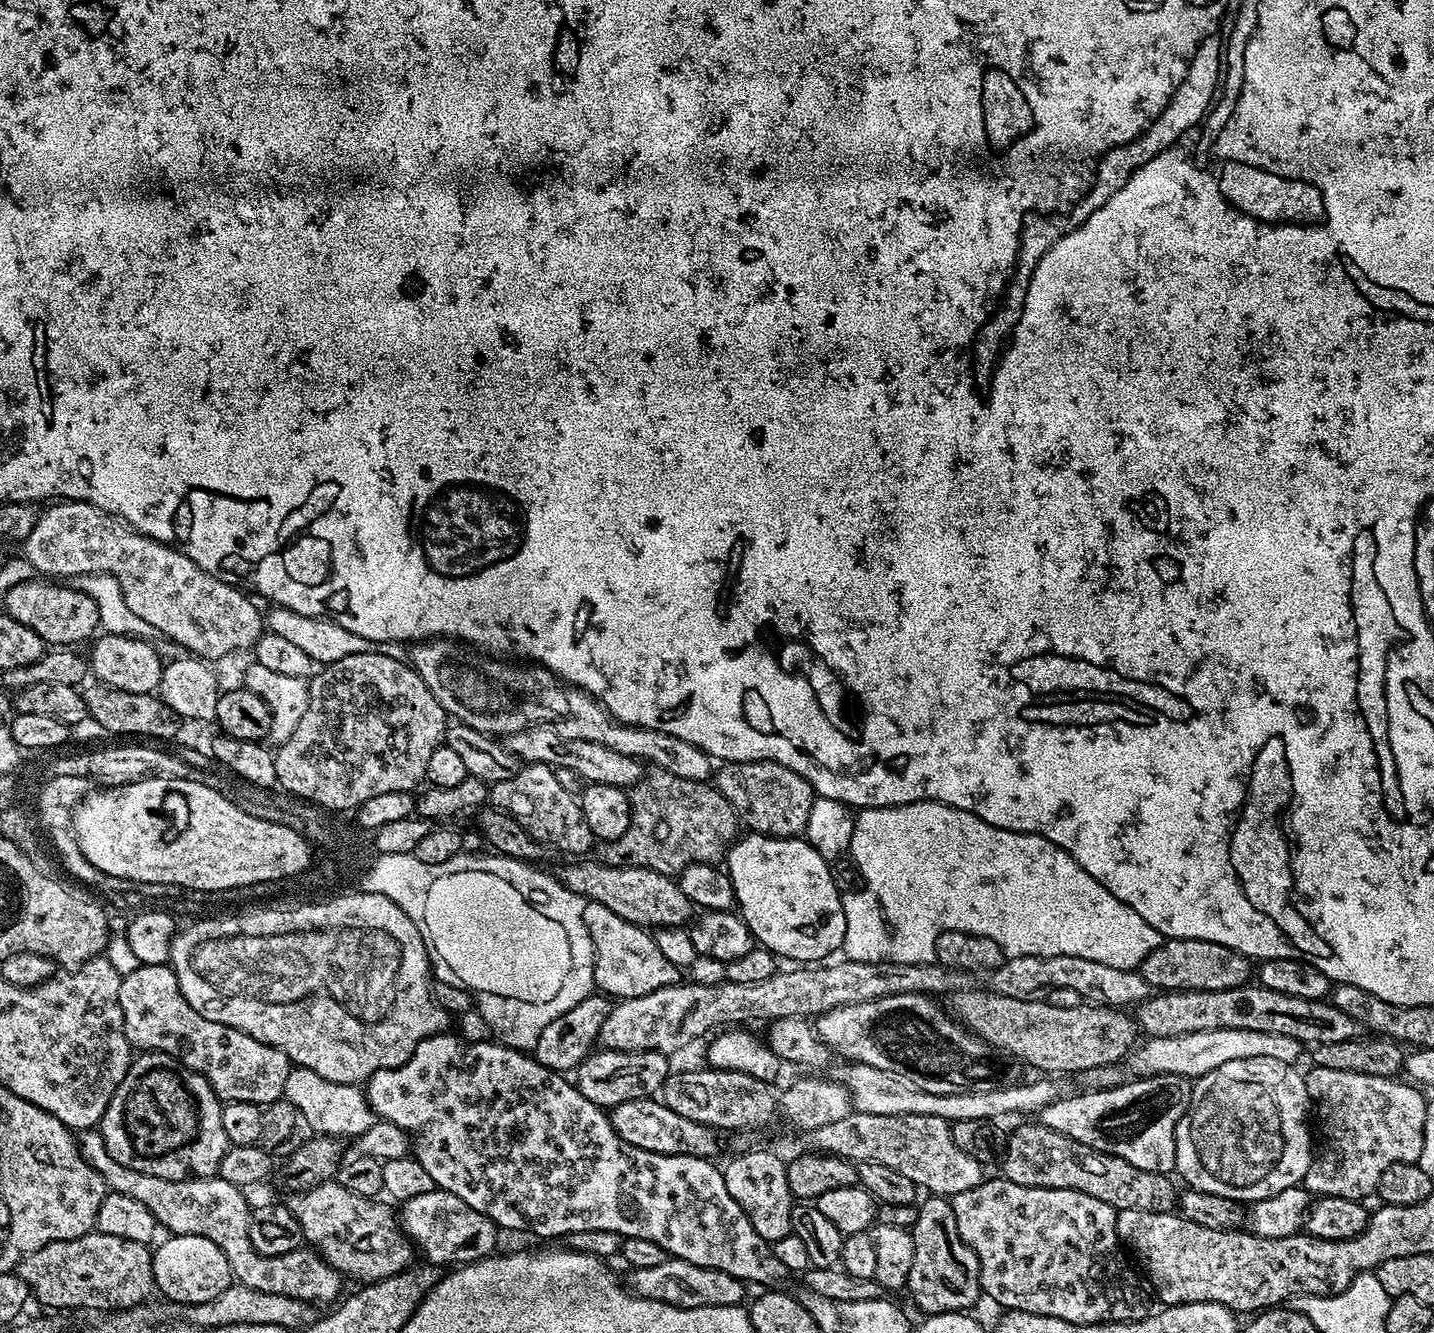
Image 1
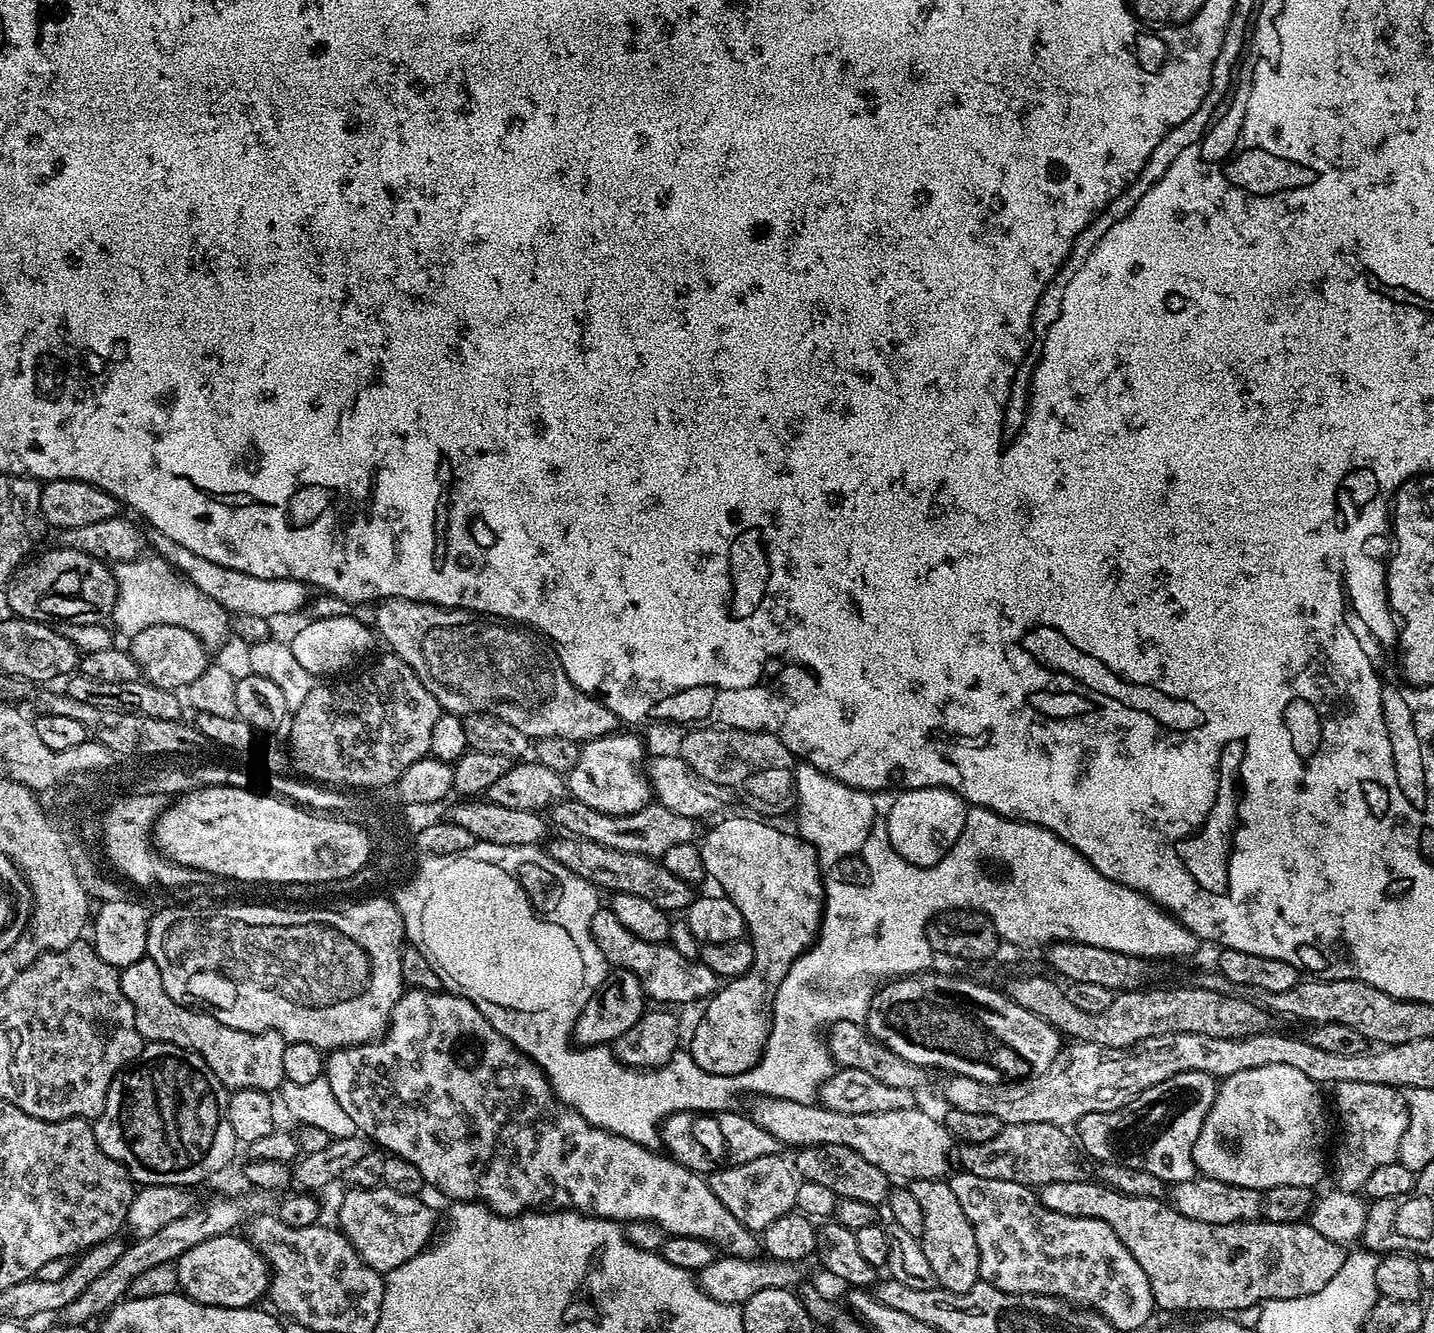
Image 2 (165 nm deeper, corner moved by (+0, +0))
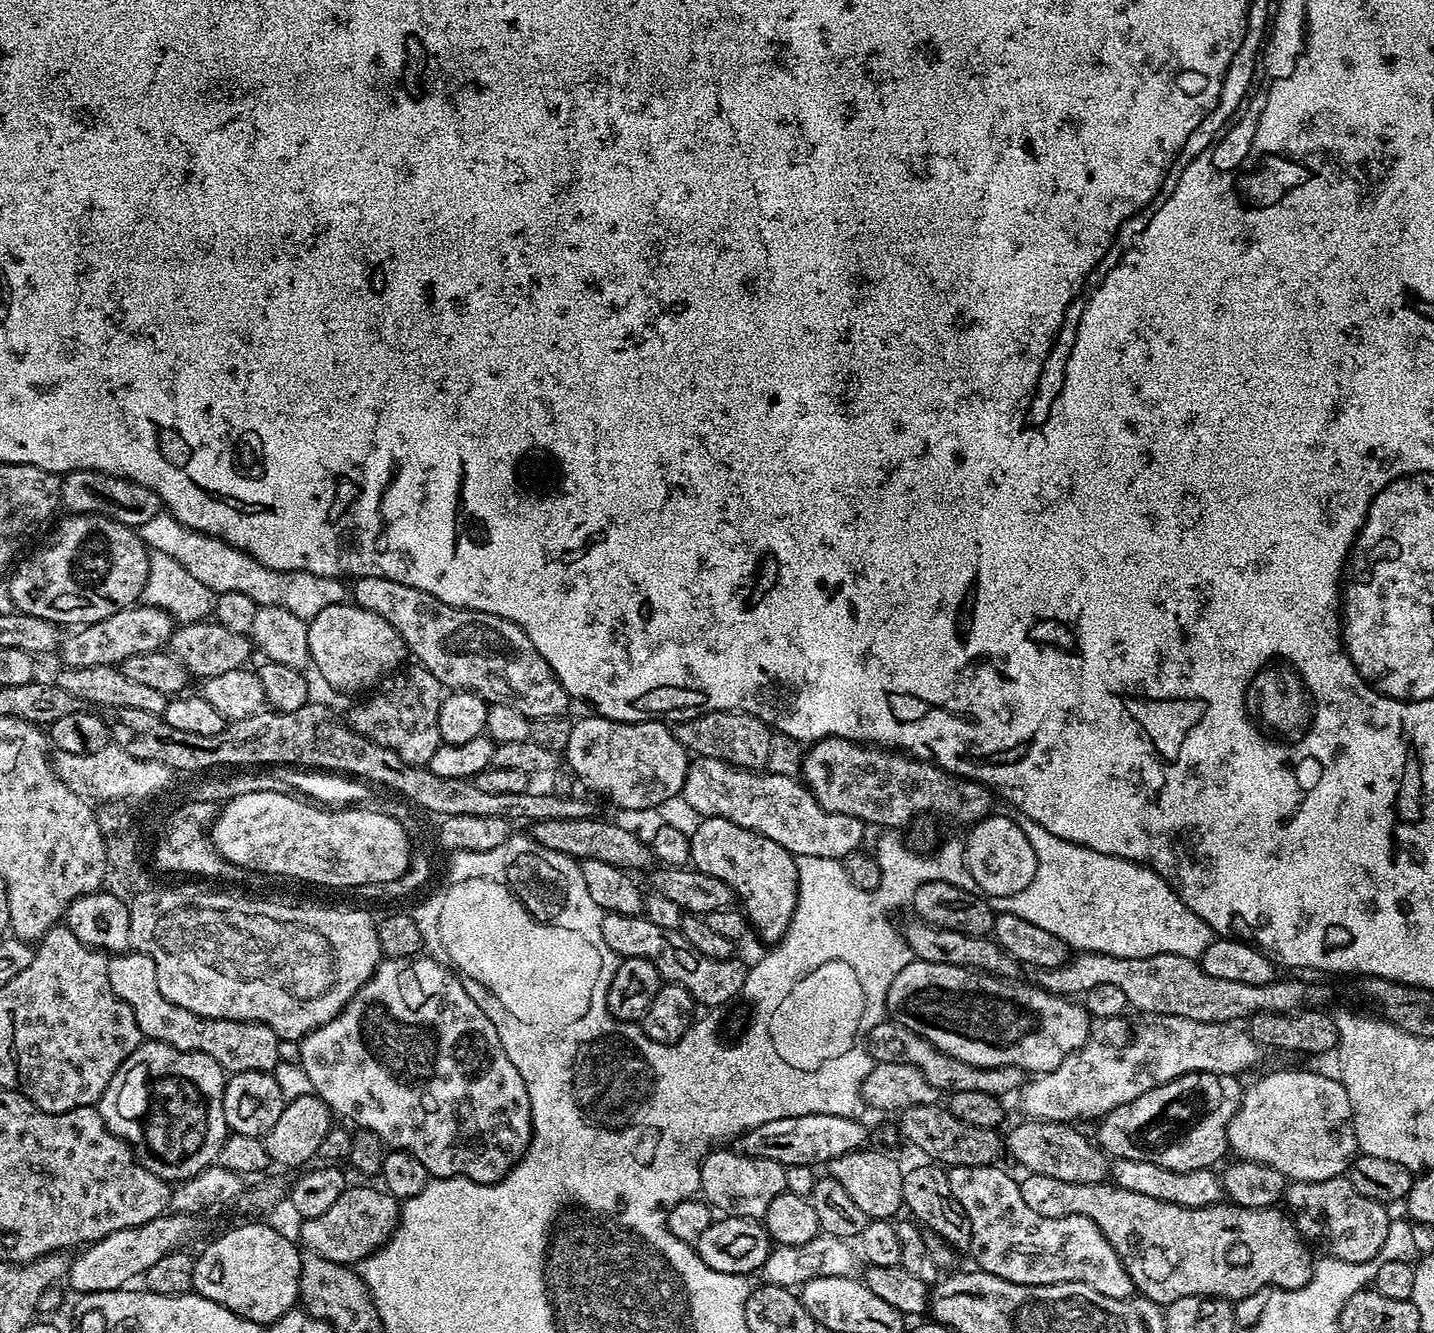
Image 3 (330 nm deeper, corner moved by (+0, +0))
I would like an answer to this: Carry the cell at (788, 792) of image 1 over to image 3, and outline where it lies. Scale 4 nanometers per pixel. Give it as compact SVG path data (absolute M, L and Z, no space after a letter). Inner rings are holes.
M701 711L687 717L685 724L675 725L674 731L678 742L689 753L706 758L718 758L736 768L745 768L758 772L768 767L771 754L773 729L764 721L745 712L709 712Z

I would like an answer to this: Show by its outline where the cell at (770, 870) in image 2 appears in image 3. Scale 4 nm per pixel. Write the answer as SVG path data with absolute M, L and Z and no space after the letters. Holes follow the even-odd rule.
M709 816L699 821L696 833L691 833L691 863L699 871L722 878L738 897L748 923L768 946L780 943L788 932L796 901L800 899L796 857L778 842L770 842L762 834L754 834L742 826L734 826L726 818Z

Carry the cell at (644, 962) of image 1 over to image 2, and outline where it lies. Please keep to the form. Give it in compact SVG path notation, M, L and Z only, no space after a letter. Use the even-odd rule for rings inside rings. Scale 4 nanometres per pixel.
M611 907L597 908L594 918L590 918L590 934L609 965L613 969L630 970L630 974L634 974L638 982L642 982L645 997L649 1001L657 1000L660 1003L657 1005L692 1004L695 1000L704 1002L715 996L721 987L720 977L716 976L714 970L710 970L710 966L706 966L701 960L685 958L667 942L655 944L630 934L630 930L626 930L626 926L622 926L622 922L614 918Z

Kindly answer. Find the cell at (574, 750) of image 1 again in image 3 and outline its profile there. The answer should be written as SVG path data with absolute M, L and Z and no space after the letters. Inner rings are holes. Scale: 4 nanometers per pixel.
M696 756L689 763L682 800L697 812L697 817L726 818L734 822L734 826L742 826L754 834L762 834L770 838L770 842L778 842L778 846L782 846L795 857L813 856L830 858L835 862L843 861L846 854L857 851L863 845L860 843L863 842L864 831L866 831L863 820L826 810L813 798L812 791L795 776L784 776L782 773L769 770L751 772L745 768L736 768L733 764L727 764L718 758Z

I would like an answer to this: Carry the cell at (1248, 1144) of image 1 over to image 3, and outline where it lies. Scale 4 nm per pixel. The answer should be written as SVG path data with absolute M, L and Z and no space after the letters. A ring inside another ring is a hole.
M1272 1072L1269 1076L1264 1076L1261 1080L1256 1080L1244 1092L1244 1097L1240 1100L1240 1105L1235 1105L1232 1117L1228 1120L1228 1146L1241 1160L1253 1160L1259 1164L1269 1164L1274 1166L1289 1181L1295 1182L1322 1182L1335 1176L1344 1176L1349 1171L1354 1157L1357 1155L1356 1147L1356 1125L1354 1123L1354 1113L1352 1103L1348 1097L1348 1091L1344 1089L1339 1079L1323 1076L1320 1072Z

